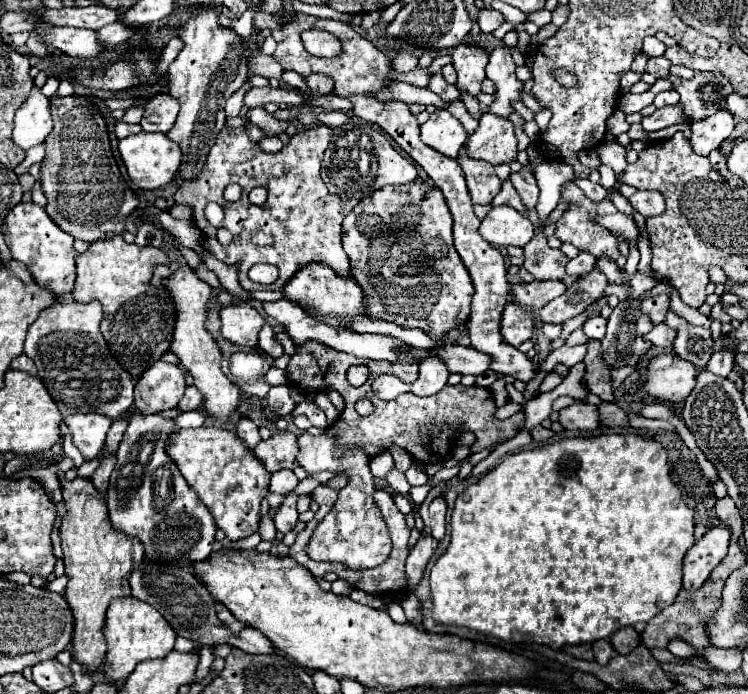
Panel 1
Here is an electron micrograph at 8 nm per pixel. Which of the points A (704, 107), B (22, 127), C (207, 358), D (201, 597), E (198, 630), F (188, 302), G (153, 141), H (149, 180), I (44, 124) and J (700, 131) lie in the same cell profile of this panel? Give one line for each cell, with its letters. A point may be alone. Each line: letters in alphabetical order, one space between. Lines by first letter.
A
B I
C F
D E
G H
J

